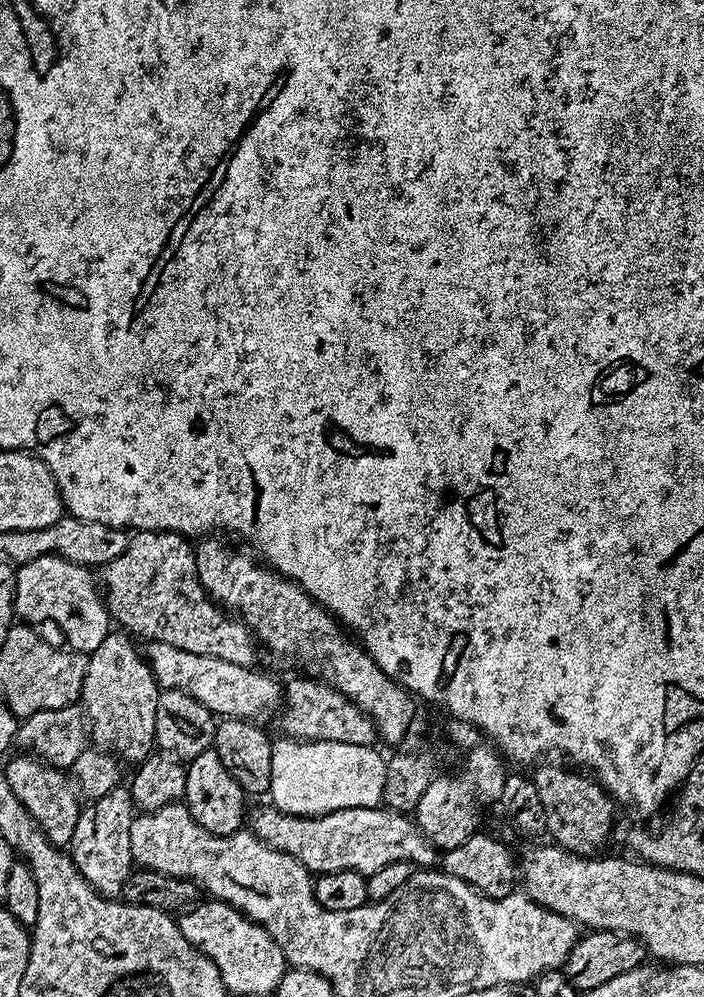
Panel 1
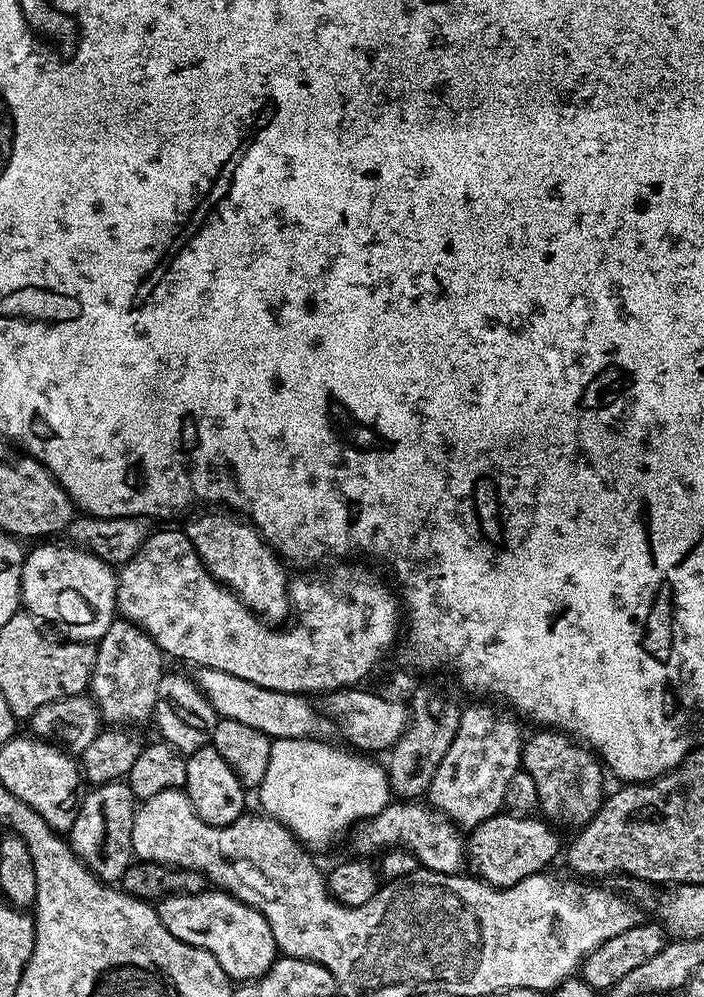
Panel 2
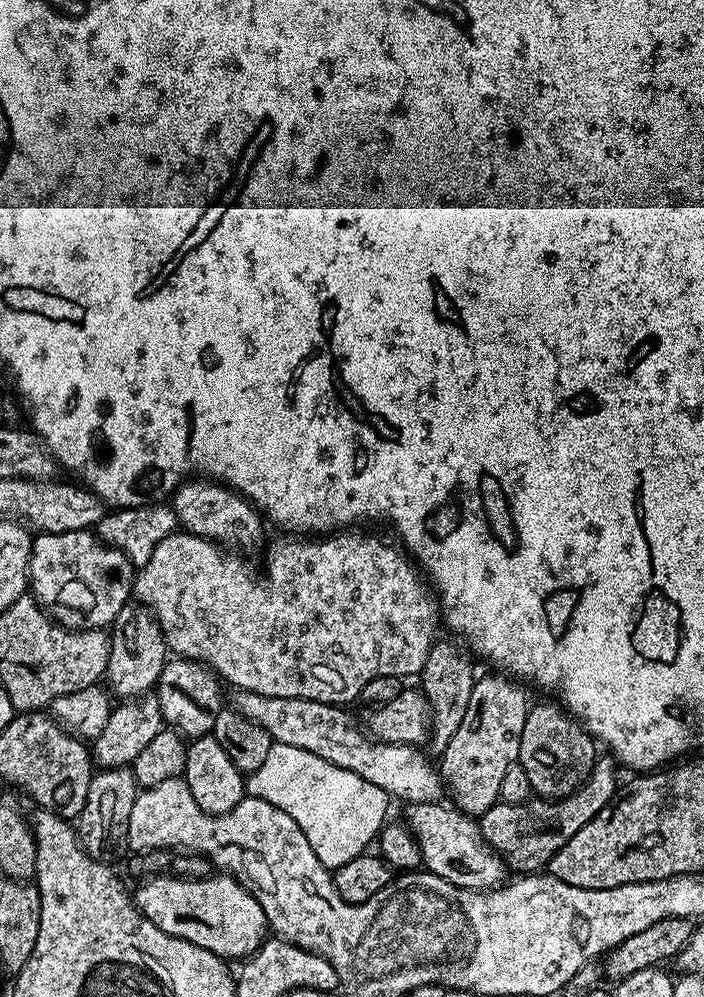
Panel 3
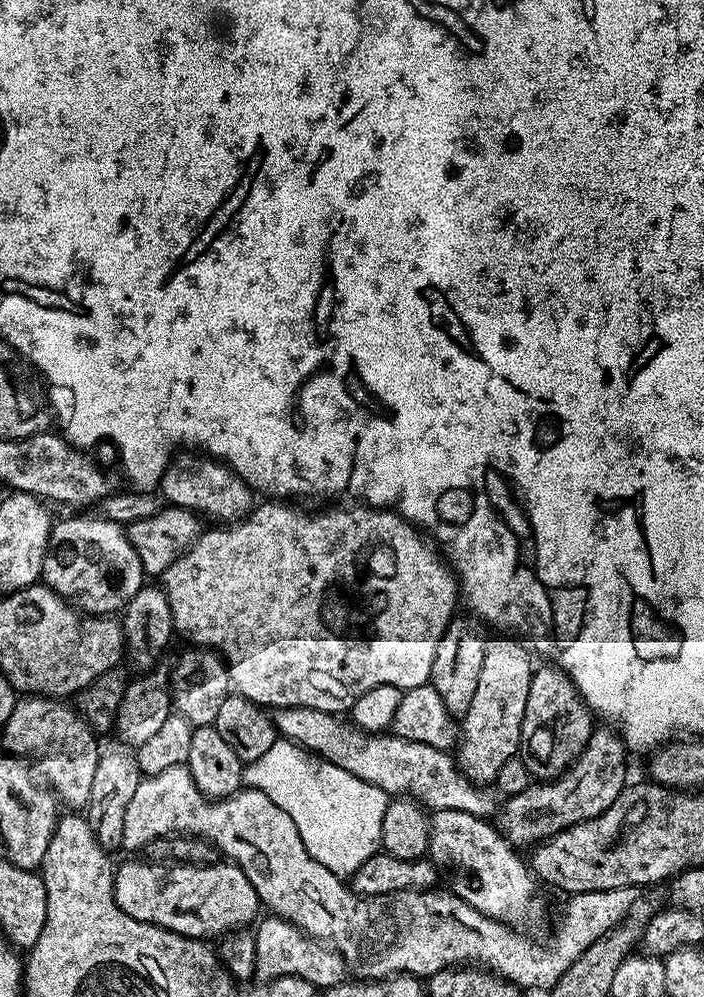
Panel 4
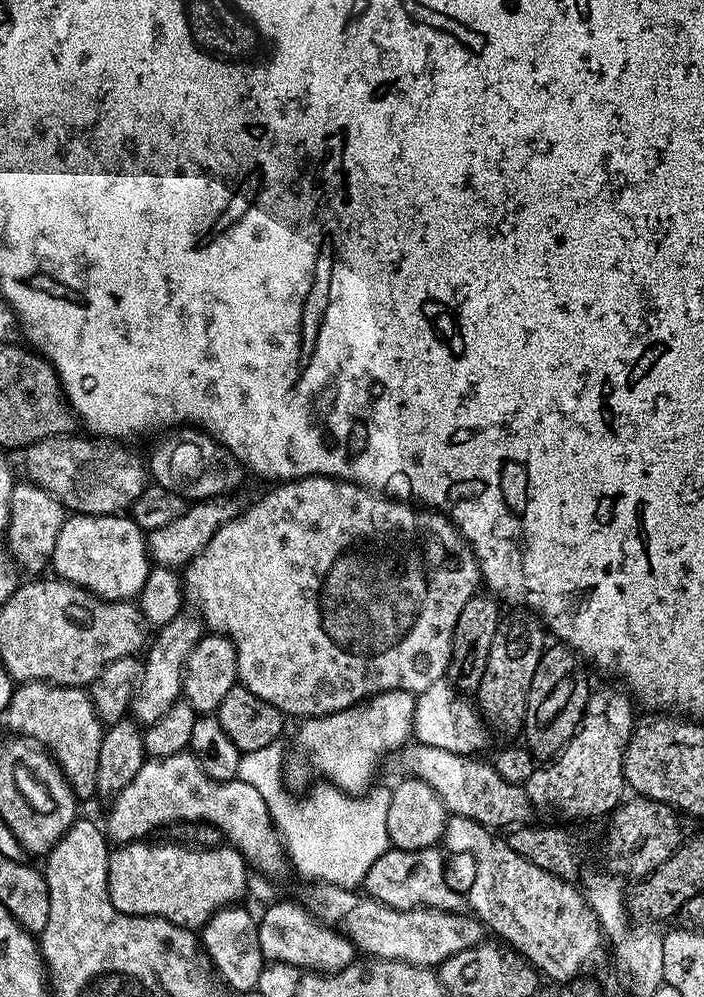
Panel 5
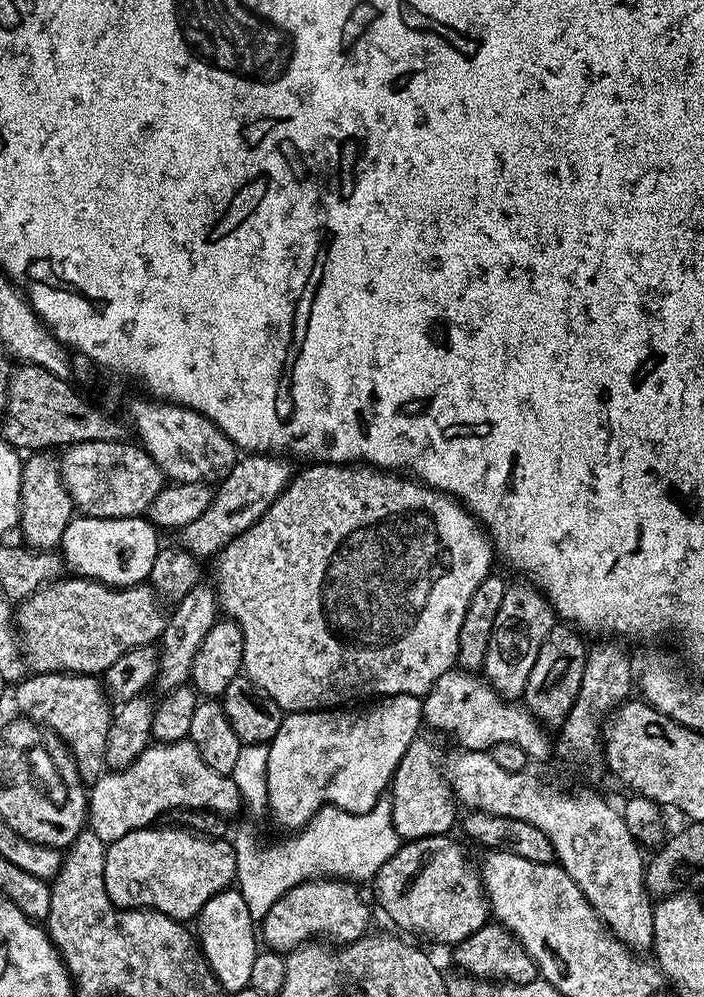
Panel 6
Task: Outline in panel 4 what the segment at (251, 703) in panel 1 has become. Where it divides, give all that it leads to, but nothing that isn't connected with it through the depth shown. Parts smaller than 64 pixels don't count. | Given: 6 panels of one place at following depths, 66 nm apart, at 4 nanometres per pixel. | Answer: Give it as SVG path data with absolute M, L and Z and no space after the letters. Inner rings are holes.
M302 706L277 708L271 713L271 718L277 733L285 741L299 744L301 748L306 748L309 752L315 752L319 759L328 760L334 766L378 786L382 791L387 792L389 797L411 798L432 810L437 808L466 810L466 814L485 818L491 817L497 811L498 803L496 804L495 798L488 793L489 789L467 780L456 767L455 759L443 748L435 748L422 742L410 742L391 734L369 734L350 723L343 715L306 709Z

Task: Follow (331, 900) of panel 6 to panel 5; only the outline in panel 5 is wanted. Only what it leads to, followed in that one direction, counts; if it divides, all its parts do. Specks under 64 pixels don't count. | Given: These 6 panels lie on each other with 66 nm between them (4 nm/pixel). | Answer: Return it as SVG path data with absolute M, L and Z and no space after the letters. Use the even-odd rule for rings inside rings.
M280 900L269 903L264 913L258 916L258 942L262 946L265 961L273 964L293 964L297 970L311 970L313 972L341 972L343 968L357 959L358 953L352 941L335 927L321 924L303 903L292 900Z

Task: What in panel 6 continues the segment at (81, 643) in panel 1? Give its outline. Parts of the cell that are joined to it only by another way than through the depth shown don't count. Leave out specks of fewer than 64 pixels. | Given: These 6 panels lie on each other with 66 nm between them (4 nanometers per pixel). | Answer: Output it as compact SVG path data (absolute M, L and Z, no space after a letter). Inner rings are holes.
M80 514L67 524L58 546L65 567L77 577L97 580L111 588L128 588L147 581L160 549L158 536L153 523L141 515L102 519Z

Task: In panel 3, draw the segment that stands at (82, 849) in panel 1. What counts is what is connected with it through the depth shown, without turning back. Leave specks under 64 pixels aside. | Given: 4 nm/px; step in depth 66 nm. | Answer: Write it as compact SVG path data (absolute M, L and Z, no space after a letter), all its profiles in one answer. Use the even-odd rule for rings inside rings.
M131 767L126 768L106 768L97 771L90 782L89 794L86 796L84 808L78 817L78 835L81 844L84 845L85 852L93 860L107 861L108 856L116 856L120 851L125 851L128 842L128 819L130 810L134 806L138 795L138 785L132 777Z

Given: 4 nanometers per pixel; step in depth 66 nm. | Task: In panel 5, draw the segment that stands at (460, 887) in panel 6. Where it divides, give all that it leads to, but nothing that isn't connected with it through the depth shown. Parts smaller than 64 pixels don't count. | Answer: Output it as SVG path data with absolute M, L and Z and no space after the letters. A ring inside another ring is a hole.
M389 847L366 870L363 891L387 908L410 910L411 908L440 908L444 912L457 911L462 904L462 896L448 885L448 876L444 873L445 853L439 847L426 850L402 850Z

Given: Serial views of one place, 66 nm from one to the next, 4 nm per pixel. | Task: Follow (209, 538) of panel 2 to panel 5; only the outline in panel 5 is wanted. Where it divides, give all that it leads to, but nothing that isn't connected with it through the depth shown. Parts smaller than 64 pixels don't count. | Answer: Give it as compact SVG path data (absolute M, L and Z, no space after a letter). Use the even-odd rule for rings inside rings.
M176 426L167 434L161 436L164 437L157 442L156 449L152 452L152 457L147 457L147 471L157 485L184 497L188 502L227 497L243 482L244 476L246 477L245 469L240 461L234 458L234 454L230 454L230 450L226 446L219 444L210 433L205 432L199 426Z

